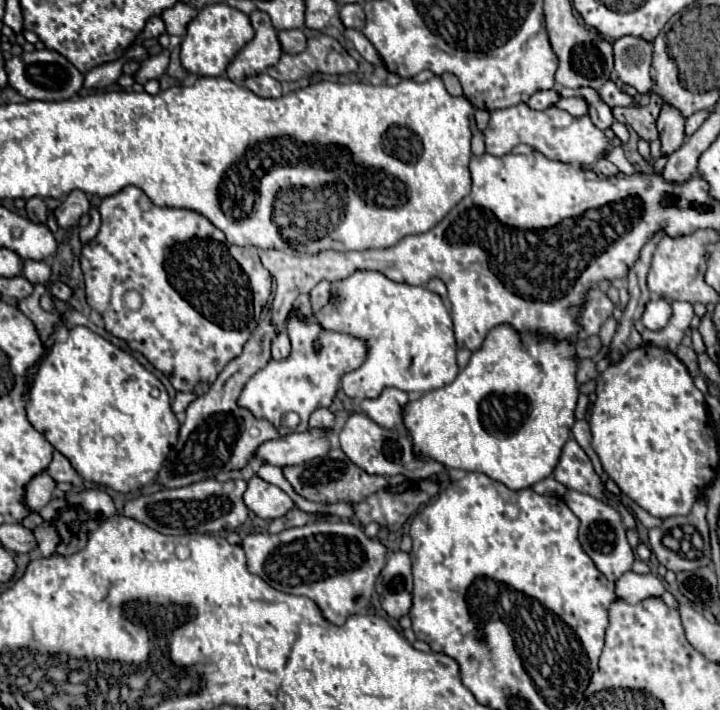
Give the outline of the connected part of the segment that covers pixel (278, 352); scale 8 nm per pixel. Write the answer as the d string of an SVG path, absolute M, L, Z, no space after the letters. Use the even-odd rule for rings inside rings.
M281 332L281 334L279 334L275 340L273 340L273 346L271 346L271 350L273 350L273 358L275 358L275 360L289 358L289 354L291 354L289 336L287 336L285 332Z

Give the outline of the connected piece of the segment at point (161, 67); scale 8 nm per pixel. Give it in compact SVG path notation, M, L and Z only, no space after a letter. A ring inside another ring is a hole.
M163 50L161 54L143 60L141 68L133 74L133 78L139 84L145 84L147 80L153 80L153 78L161 78L167 70L167 64L169 64L169 50Z

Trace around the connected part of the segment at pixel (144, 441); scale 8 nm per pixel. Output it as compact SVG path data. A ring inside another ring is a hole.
M85 326L71 328L69 338L49 350L29 394L27 418L31 426L71 462L83 480L105 484L117 492L133 492L149 484L161 470L179 434L179 422L161 380L147 372L133 356ZM153 388L159 390L157 398L151 396Z

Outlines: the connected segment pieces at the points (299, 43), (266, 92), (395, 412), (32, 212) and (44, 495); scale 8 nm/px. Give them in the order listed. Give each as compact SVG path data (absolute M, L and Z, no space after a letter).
M281 30L279 40L281 40L281 46L283 46L283 52L289 52L289 54L303 52L305 42L307 42L303 30Z
M257 74L257 76L249 76L243 80L243 84L253 90L257 96L263 96L263 98L279 98L283 92L281 92L281 82L271 78L269 74Z
M385 388L377 398L365 398L361 402L361 410L369 414L373 422L383 428L399 428L401 426L401 406L409 402L407 394L397 388Z
M39 196L29 198L25 204L25 210L33 222L45 222L47 220L47 206L45 206L43 198L39 198Z
M47 472L37 474L27 484L27 490L23 494L23 502L29 510L39 512L53 498L53 490L55 490L55 480Z

